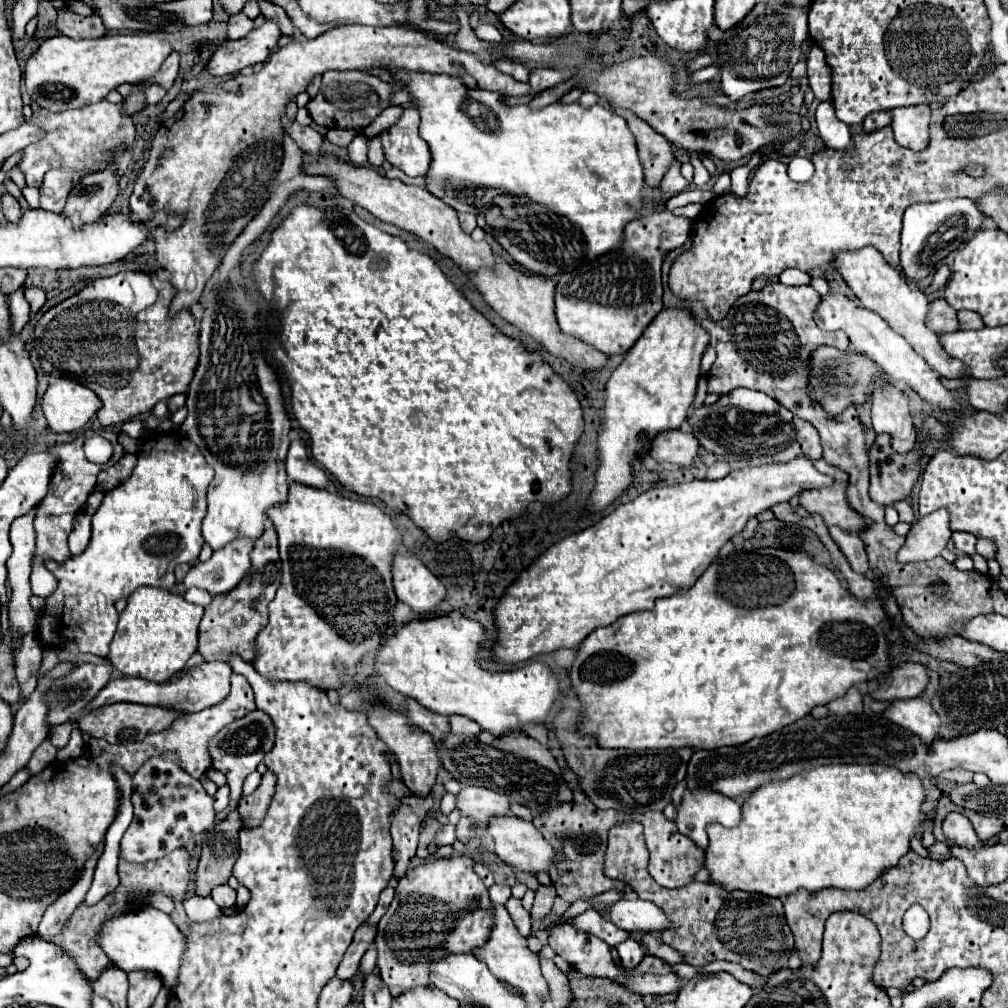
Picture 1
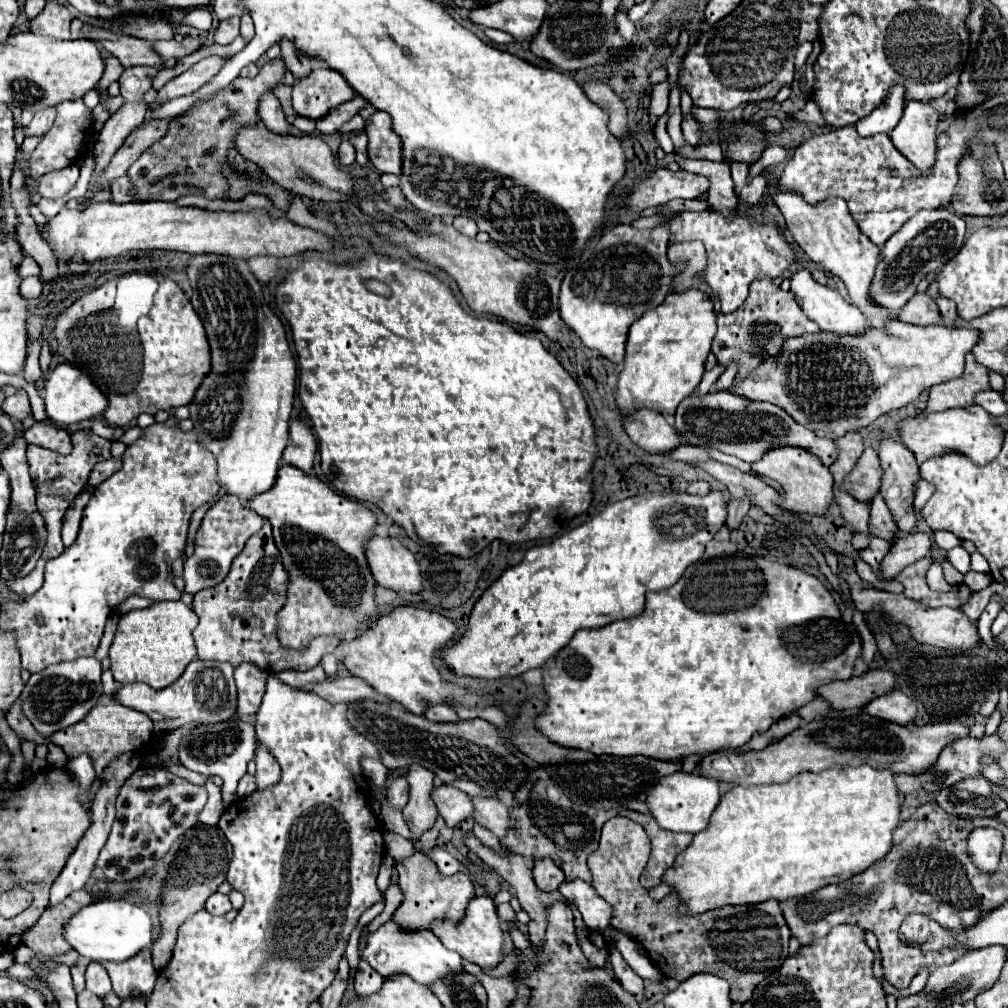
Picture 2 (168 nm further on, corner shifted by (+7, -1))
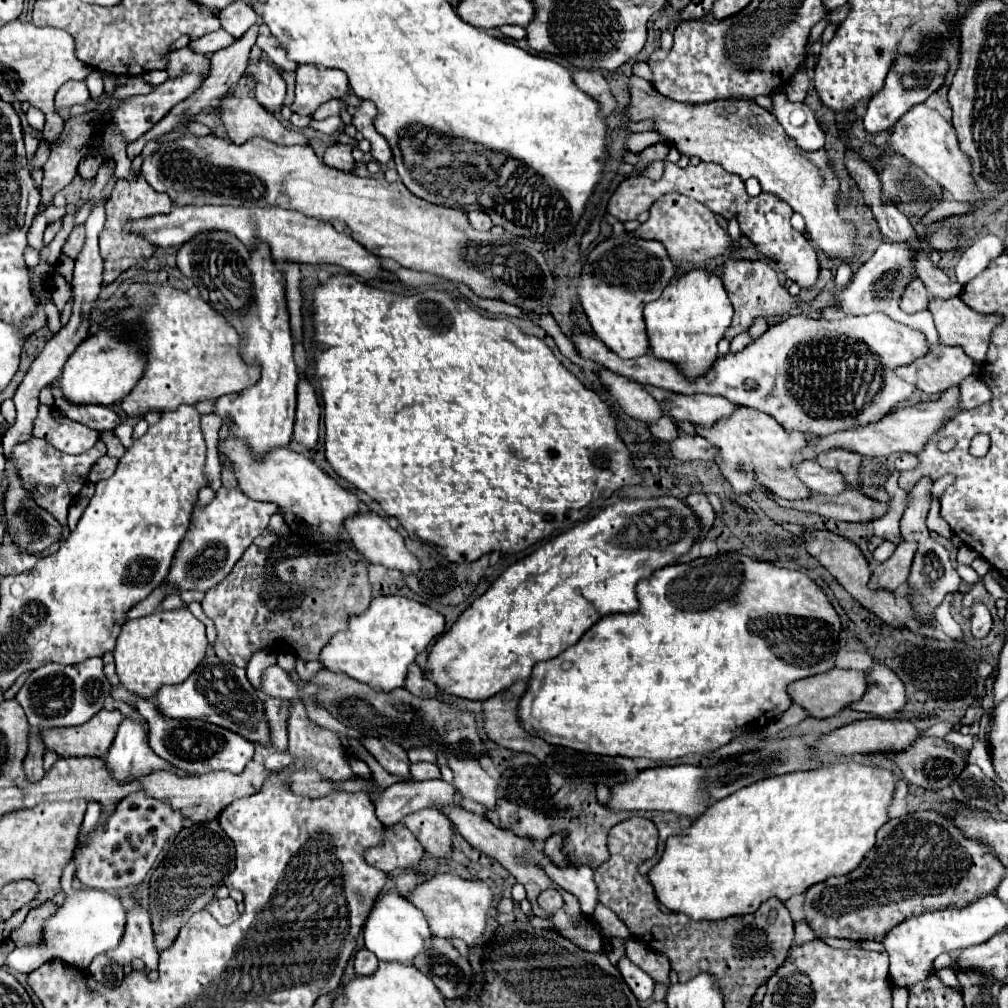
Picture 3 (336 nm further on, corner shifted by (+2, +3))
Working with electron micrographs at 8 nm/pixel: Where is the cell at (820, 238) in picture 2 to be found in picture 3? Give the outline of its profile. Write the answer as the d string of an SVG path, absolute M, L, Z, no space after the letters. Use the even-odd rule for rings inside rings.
M630 76L626 88L630 92L630 104L624 114L632 122L652 120L654 130L682 156L698 156L702 162L720 164L726 172L740 176L744 182L758 178L764 192L776 194L780 200L788 202L794 212L804 216L810 240L818 244L826 256L844 260L862 254L862 250L854 246L854 224L840 220L840 210L834 202L840 192L838 176L824 148L816 152L796 148L796 142L788 138L778 120L752 100L728 98L708 104L684 104L660 96L648 80L638 76Z

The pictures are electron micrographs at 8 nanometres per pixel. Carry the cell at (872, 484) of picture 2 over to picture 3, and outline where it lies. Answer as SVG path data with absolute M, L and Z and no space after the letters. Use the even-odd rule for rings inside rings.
M804 460L796 464L796 476L812 490L818 494L840 494L846 490L844 478L838 476L838 472L828 472L814 460Z

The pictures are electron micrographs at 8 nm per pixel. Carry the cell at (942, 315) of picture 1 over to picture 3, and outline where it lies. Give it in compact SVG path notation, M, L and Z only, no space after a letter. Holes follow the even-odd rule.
M914 278L910 280L910 284L906 286L906 290L902 292L902 300L900 300L900 308L908 314L912 312L918 312L918 310L924 310L928 306L928 292L922 284L920 278Z

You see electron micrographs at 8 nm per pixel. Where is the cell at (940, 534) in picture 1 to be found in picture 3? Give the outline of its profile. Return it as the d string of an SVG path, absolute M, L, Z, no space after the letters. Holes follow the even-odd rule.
M900 542L896 546L896 552L882 564L878 564L872 572L872 578L868 582L870 590L888 590L894 592L898 586L902 586L910 574L910 564L916 552L916 544L912 542Z

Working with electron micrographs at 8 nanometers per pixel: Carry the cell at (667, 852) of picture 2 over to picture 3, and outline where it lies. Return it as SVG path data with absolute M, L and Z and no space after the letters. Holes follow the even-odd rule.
M520 752L520 754L512 756L508 768L502 772L502 778L498 780L496 794L498 794L496 806L492 810L486 810L486 818L492 824L496 824L502 830L510 830L520 838L530 838L534 842L544 842L548 836L552 836L560 830L568 830L568 838L564 842L564 854L568 856L570 864L576 864L576 866L588 864L592 870L610 858L606 838L608 838L608 830L614 824L620 824L620 822L624 822L628 818L634 818L634 816L648 818L656 824L656 828L660 832L658 852L648 864L640 866L640 872L644 876L654 866L654 862L660 858L666 838L676 834L676 832L682 832L690 826L690 818L680 816L680 814L668 814L668 812L612 812L596 800L594 784L584 782L584 780L574 782L574 780L566 778L564 774L556 772L554 768L544 766L540 760L536 760L536 756L532 756L528 752Z

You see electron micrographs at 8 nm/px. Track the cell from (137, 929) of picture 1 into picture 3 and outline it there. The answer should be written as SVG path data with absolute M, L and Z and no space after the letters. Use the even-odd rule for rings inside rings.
M66 888L64 894L66 894L64 904L44 922L42 940L38 944L16 948L8 956L10 968L30 974L32 970L40 968L44 962L50 962L54 958L60 958L78 968L88 968L94 956L116 948L126 926L126 910L120 904L120 898L110 892L90 890L90 888L80 888L80 890Z

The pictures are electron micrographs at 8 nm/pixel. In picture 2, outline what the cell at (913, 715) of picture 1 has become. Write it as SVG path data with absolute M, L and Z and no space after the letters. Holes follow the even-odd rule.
M899 690L871 700L867 704L867 712L875 718L889 720L889 722L895 722L895 724L901 724L901 726L913 724L915 716L917 716L915 702Z

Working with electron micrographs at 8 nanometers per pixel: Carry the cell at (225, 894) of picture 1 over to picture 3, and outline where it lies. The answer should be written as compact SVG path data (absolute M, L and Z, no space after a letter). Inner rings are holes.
M224 898L224 900L214 900L208 906L208 912L220 922L220 924L232 924L234 920L240 918L240 912L236 908L236 902L232 898Z

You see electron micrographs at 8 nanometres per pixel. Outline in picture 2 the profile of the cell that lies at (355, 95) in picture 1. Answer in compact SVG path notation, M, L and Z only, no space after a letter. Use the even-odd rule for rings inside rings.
M315 68L307 78L295 80L293 108L299 116L311 120L325 118L343 102L353 100L357 94L347 80L333 68Z

